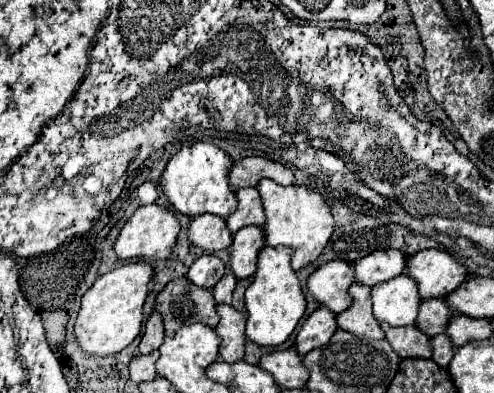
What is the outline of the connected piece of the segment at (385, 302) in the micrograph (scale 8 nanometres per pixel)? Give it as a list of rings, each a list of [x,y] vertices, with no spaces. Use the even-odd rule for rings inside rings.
[[[400,275],[374,285],[372,303],[376,319],[390,325],[414,325],[422,299],[416,291],[416,283],[412,283],[408,275]]]

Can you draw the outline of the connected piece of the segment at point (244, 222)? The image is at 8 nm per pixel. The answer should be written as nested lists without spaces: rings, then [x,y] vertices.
[[[238,189],[238,209],[228,215],[226,223],[232,233],[248,225],[264,225],[264,209],[260,207],[260,193],[256,189]]]

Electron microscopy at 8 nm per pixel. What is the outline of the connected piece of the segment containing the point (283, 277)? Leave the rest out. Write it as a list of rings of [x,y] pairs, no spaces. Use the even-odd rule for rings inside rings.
[[[264,247],[258,255],[258,271],[254,275],[252,285],[246,289],[246,337],[262,347],[276,347],[282,345],[292,331],[296,329],[298,321],[304,317],[306,299],[300,287],[300,281],[290,265],[292,249],[288,247]]]

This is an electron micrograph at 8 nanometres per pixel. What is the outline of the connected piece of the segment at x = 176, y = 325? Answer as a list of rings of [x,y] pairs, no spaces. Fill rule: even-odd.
[[[190,279],[170,281],[156,297],[156,311],[164,319],[166,335],[174,335],[188,323],[204,323],[216,327],[220,317],[212,289],[200,289]]]

